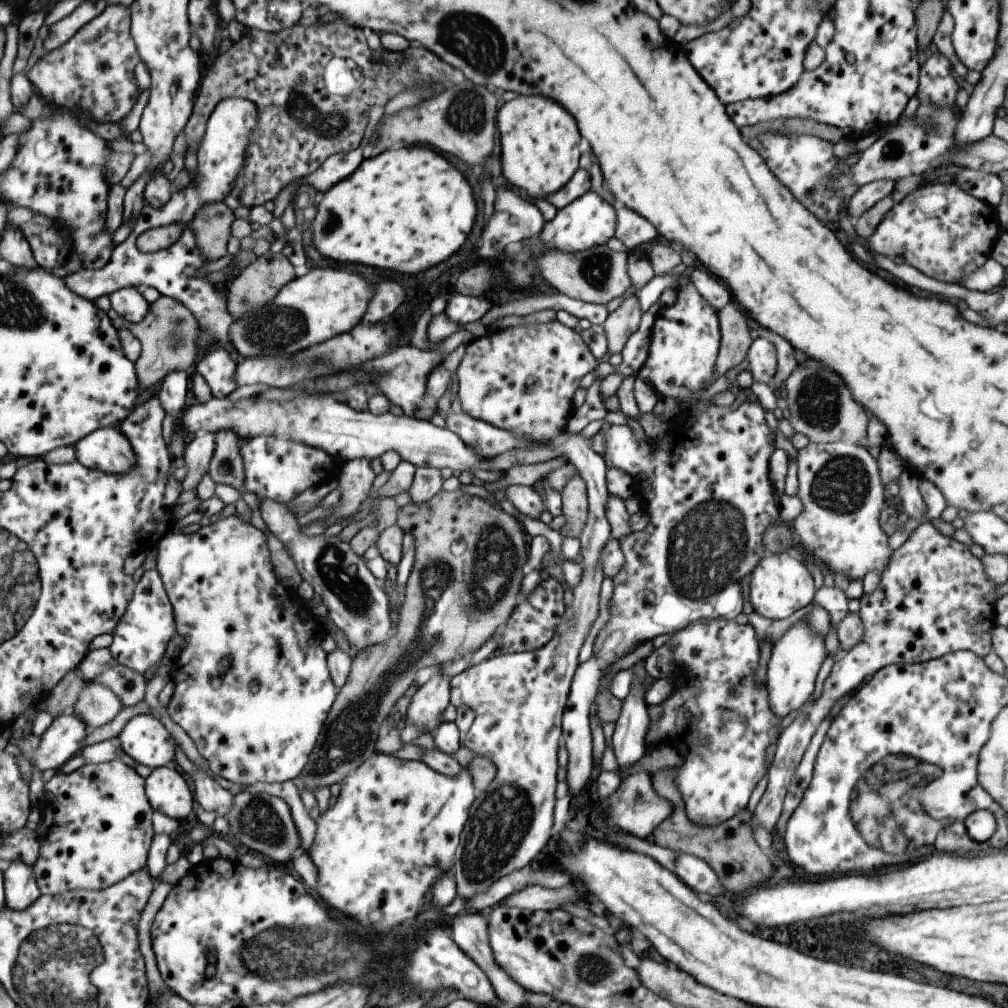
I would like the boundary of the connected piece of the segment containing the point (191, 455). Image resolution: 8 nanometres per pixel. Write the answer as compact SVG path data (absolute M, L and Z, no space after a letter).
M196 431L187 439L182 458L189 468L181 482L183 491L195 490L203 473L208 473L208 465L214 450L214 434Z

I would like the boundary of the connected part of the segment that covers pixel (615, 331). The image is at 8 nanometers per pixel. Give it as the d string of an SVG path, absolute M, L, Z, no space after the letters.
M635 293L607 314L601 325L606 337L607 357L621 353L627 338L637 330L641 316Z

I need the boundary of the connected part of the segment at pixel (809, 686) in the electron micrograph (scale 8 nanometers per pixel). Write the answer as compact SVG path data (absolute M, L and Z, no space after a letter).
M797 615L797 622L771 647L771 656L767 662L767 680L764 686L766 687L769 709L779 719L783 719L791 711L797 711L805 700L813 693L814 683L819 671L819 668L826 658L825 644L821 635L815 633L808 624L800 620L800 615Z

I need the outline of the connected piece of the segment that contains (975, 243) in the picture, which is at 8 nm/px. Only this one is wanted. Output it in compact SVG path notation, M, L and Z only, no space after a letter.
M925 183L908 193L885 214L867 238L865 250L888 259L896 256L925 276L957 283L981 267L990 256L1002 227L995 208L965 193L956 183Z

